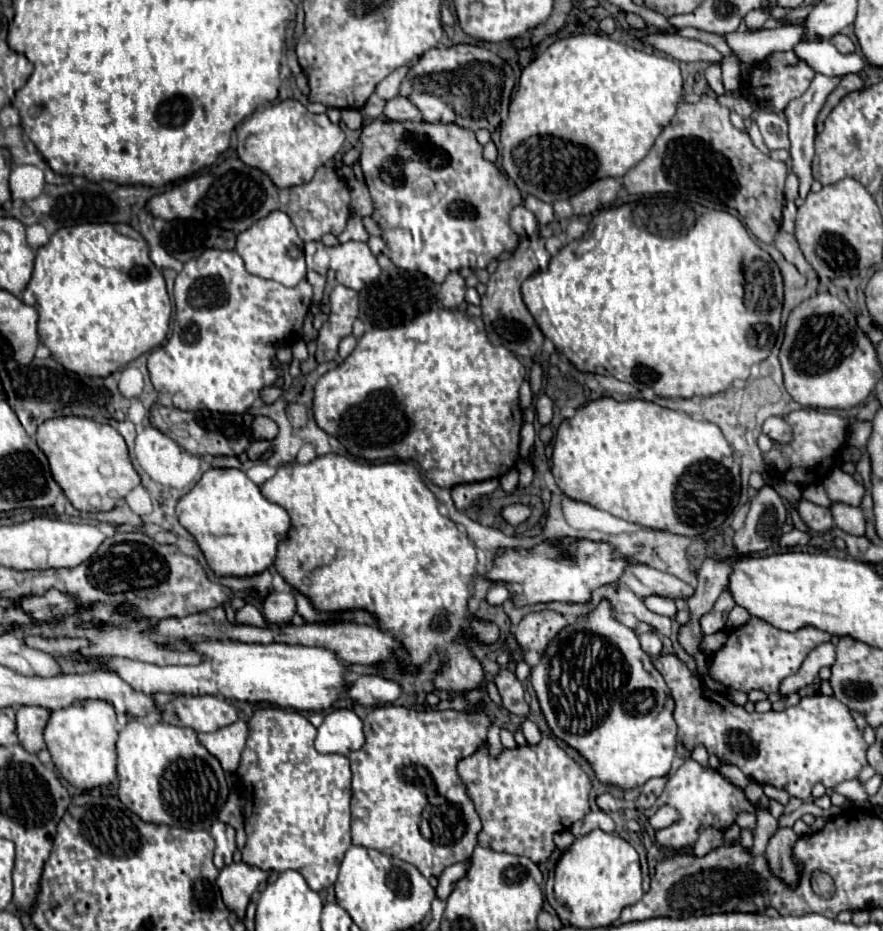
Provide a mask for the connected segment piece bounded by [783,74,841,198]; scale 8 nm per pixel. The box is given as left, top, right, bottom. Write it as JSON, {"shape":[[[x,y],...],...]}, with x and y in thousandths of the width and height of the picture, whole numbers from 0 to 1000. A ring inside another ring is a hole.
{"shape":[[[925,79],[916,92],[916,97],[896,107],[896,112],[891,112],[891,116],[887,118],[889,120],[889,127],[891,127],[891,133],[894,133],[894,150],[896,150],[896,170],[898,170],[898,185],[905,189],[905,211],[912,213],[918,204],[918,195],[921,195],[921,189],[918,189],[918,172],[921,172],[921,150],[923,150],[923,129],[925,129],[925,122],[928,118],[932,116],[937,103],[943,99],[943,95],[950,90],[952,84],[937,84],[932,79]]]}

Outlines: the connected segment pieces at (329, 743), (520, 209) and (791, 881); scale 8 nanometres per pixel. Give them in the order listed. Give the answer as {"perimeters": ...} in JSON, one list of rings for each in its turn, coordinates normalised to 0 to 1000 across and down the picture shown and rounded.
{"perimeters":[[[[377,763],[359,782],[357,803],[364,810],[395,812],[413,797],[411,776],[400,763]]],[[[592,219],[581,223],[581,228],[579,228],[579,245],[590,256],[599,256],[599,258],[608,256],[608,236]]],[[[884,889],[875,896],[866,915],[873,939],[887,945],[894,954],[900,954],[905,950],[909,937],[909,932],[898,922],[900,904],[903,904],[903,896],[896,889]]]]}

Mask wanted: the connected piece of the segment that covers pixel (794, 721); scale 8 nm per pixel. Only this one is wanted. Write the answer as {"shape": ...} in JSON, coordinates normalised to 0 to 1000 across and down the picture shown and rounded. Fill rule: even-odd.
{"shape":[[[762,702],[749,705],[742,718],[760,739],[769,795],[778,806],[798,799],[803,810],[812,810],[817,818],[837,823],[841,831],[855,840],[889,846],[896,855],[914,859],[925,840],[943,846],[957,838],[971,836],[977,818],[982,821],[982,799],[961,760],[946,748],[918,745],[887,765],[873,763],[866,767],[848,767],[841,758],[832,758],[821,748],[807,745],[796,730],[780,722]]]}

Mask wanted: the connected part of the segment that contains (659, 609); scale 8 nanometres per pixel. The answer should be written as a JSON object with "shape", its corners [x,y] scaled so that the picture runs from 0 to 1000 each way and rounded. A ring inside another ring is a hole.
{"shape":[[[735,640],[728,647],[742,660],[758,662],[758,664],[764,664],[764,660],[767,660],[767,653],[764,653],[764,647],[762,644],[755,644],[755,642],[749,642],[749,640]]]}

